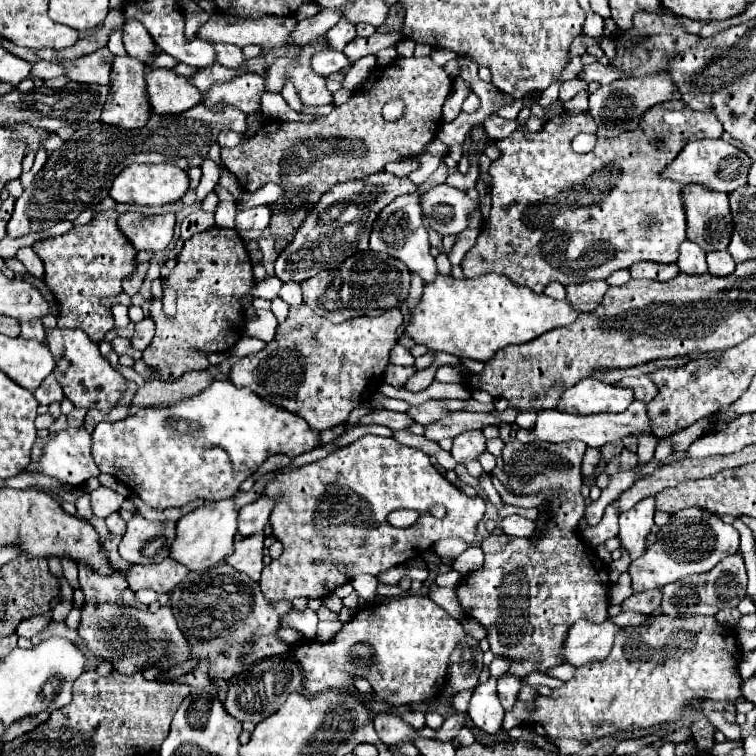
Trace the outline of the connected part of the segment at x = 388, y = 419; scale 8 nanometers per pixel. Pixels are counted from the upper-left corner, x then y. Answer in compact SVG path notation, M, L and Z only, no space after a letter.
M375 411L375 413L369 413L365 415L361 421L361 425L371 425L371 423L379 423L379 425L385 425L385 427L391 427L393 431L397 429L409 429L415 421L407 415L407 413L395 413L395 411Z

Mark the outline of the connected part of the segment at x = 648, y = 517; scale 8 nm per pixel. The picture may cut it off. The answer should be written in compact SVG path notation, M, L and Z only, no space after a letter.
M643 499L633 509L619 513L619 541L627 549L631 561L639 559L645 553L645 539L651 533L655 515L655 501Z

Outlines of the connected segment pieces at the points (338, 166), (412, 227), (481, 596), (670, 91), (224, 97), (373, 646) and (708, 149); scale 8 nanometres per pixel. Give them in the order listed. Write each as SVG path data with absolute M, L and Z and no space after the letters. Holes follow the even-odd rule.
M397 57L395 63L391 63L385 69L379 69L379 77L373 75L365 81L363 85L363 93L353 93L353 97L345 103L335 107L327 117L321 117L313 123L289 123L289 121L269 121L265 123L257 135L237 147L225 147L221 149L221 159L223 165L239 179L241 187L249 193L257 191L259 187L263 187L265 183L277 183L287 197L275 201L271 207L285 211L285 205L289 203L291 197L299 195L299 193L307 193L305 203L317 203L323 195L323 191L327 191L329 187L333 187L333 183L343 183L343 181L351 181L351 179L363 179L367 175L379 173L383 171L383 167L389 161L397 161L401 157L417 157L423 153L425 145L429 141L435 139L437 131L439 131L439 123L441 123L441 107L445 103L445 99L451 93L451 77L443 71L443 67L435 65L431 57L421 57L421 59L403 59ZM389 99L403 99L407 105L407 113L403 119L395 121L395 123L387 123L381 117L381 109Z
M409 193L397 197L393 203L389 203L381 213L379 219L373 225L371 231L371 249L373 251L383 251L387 255L393 255L401 259L411 273L417 273L425 283L433 283L437 275L435 259L429 253L429 241L427 241L427 229L423 227L421 219L421 205L419 205L419 193Z
M511 439L505 443L503 449L503 461L505 461L505 473L509 477L511 493L515 495L531 495L539 493L543 489L561 487L559 495L547 497L549 505L549 525L539 535L535 545L531 545L529 539L515 539L509 535L489 535L481 549L485 553L485 565L483 569L467 575L463 579L463 585L455 589L457 599L463 607L463 611L479 621L485 631L487 639L491 643L491 651L495 657L511 659L513 665L509 667L509 675L515 675L519 679L525 679L529 673L547 673L551 667L557 667L563 663L563 643L567 639L567 633L571 625L579 619L589 619L595 623L603 623L607 615L607 593L609 593L609 567L597 559L593 551L589 551L577 537L577 523L581 515L585 513L585 503L581 497L581 459L587 445L583 441L563 441L563 443L547 443L547 441L533 441L533 443L521 443L517 439Z
M655 73L647 77L629 77L629 79L613 81L609 85L601 85L595 93L591 93L589 113L597 123L597 135L605 139L613 139L625 131L635 131L647 109L671 99L681 99L681 95L677 87L671 85L671 77L667 73Z
M245 73L229 83L211 87L211 91L203 97L203 103L207 103L209 107L233 105L241 109L245 115L259 113L261 95L265 91L265 81L267 81L267 73L265 75Z
M403 595L383 605L359 609L335 639L329 643L303 641L293 649L293 657L303 671L305 695L329 689L355 693L353 677L363 677L387 705L407 705L433 699L443 691L449 657L463 639L461 623L429 597Z
M701 139L701 141L689 141L679 155L667 163L667 167L661 171L661 177L677 181L681 185L697 183L707 187L709 191L723 191L733 193L735 189L743 187L747 183L747 171L751 167L751 159L741 149L733 147L731 143L723 139Z

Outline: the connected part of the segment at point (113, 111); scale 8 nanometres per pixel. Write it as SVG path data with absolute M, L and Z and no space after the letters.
M115 57L111 71L111 101L103 105L101 121L119 129L135 131L141 129L151 115L147 97L145 97L145 65L135 57Z

